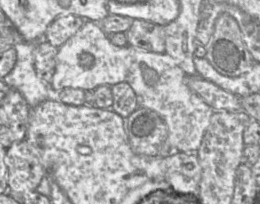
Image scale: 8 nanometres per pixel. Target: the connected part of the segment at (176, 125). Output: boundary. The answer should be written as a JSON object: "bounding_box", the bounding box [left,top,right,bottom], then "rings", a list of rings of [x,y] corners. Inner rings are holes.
{"bounding_box":[49,21,214,153],"rings":[[[86,21],[82,28],[58,48],[56,67],[49,84],[54,93],[65,88],[84,91],[98,86],[125,82],[134,90],[138,105],[159,114],[167,125],[169,143],[182,153],[196,153],[214,112],[186,84],[186,73],[164,53],[144,51],[132,46],[119,47],[110,42],[99,24]]]}

